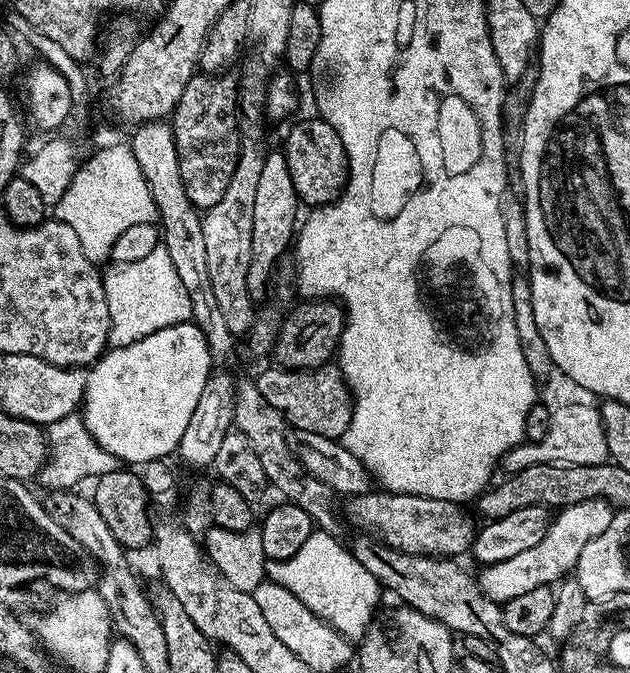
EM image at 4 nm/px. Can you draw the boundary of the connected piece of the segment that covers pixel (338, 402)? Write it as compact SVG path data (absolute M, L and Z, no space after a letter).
M335 363L310 369L271 367L255 377L256 385L262 390L262 398L282 413L285 421L293 429L296 427L297 433L322 434L331 440L344 437L352 417L352 392Z

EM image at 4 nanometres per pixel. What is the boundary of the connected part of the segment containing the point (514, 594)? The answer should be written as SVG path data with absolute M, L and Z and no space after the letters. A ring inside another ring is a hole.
M587 500L566 505L553 515L550 530L546 530L546 538L542 538L542 542L522 554L514 554L514 558L506 558L506 562L481 567L478 572L480 589L503 606L510 598L518 598L518 594L555 585L575 569L582 550L586 550L586 542L594 542L594 538L598 538L598 534L610 526L613 515L613 505L607 500Z

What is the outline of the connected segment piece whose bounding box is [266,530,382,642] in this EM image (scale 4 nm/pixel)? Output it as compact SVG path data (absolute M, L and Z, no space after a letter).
M320 530L312 531L310 538L306 538L302 550L298 550L298 554L294 554L294 558L267 561L266 576L271 583L286 586L286 590L290 590L290 594L294 594L298 598L298 602L302 602L302 606L306 606L334 630L341 632L348 640L359 642L364 639L368 625L371 624L373 616L378 611L376 603L380 600L382 586L374 578L374 574L370 574L370 570L366 570L366 566L362 566L362 562L358 562L358 558L354 558L351 547L344 545L343 548L335 540L336 538L335 535L325 534Z

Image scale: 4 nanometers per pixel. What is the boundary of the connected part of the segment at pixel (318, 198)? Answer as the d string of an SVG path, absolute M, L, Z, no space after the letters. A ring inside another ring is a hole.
M315 119L298 121L289 130L288 137L282 145L290 178L294 178L294 190L308 206L333 204L343 194L344 187L348 184L348 155L346 146L342 146L342 138L327 120Z

